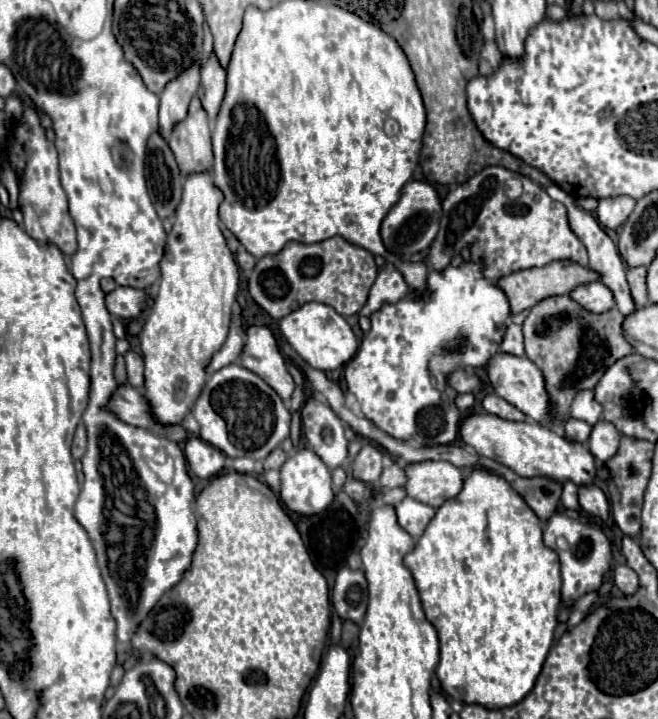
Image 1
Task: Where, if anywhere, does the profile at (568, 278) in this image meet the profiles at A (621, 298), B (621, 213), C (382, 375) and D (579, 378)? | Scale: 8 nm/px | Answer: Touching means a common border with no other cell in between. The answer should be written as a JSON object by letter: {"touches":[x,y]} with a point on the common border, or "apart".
{"A":{"touches":[593,272]},"B":"apart","C":{"touches":[506,298]},"D":{"touches":[546,298]}}

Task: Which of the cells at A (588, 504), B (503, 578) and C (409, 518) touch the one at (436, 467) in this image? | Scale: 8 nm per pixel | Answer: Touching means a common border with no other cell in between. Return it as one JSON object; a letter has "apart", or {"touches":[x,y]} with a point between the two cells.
{"A":"apart","B":{"touches":[456,493]},"C":{"touches":[421,502]}}

